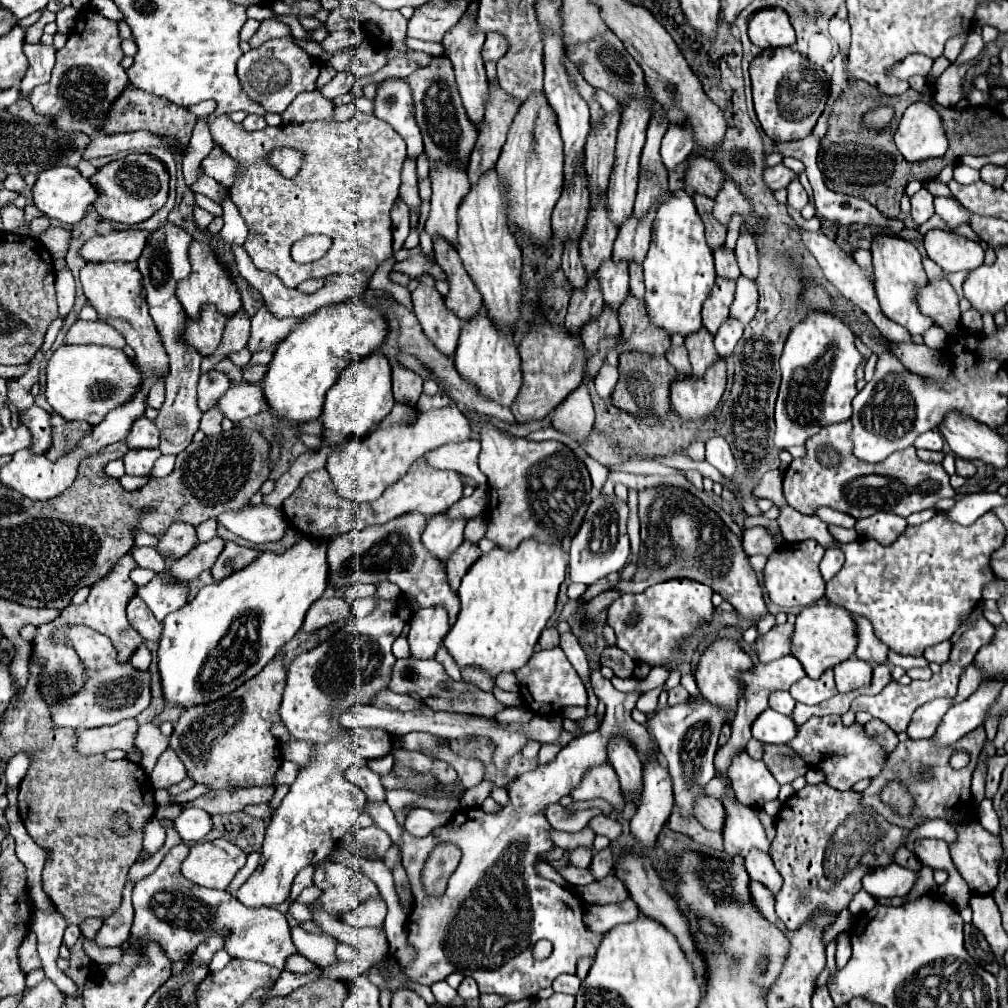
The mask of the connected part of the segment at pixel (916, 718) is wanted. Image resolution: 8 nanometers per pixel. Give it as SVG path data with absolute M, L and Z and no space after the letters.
M933 700L933 702L917 708L917 712L913 714L913 720L907 728L909 738L927 740L929 736L933 736L933 728L937 728L937 724L941 722L941 716L945 716L951 702L953 700Z

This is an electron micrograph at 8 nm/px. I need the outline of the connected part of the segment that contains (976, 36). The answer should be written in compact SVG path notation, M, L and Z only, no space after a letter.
M975 26L973 32L969 34L969 38L967 38L967 42L965 42L965 46L963 46L959 58L957 58L957 64L963 64L963 62L975 58L975 56L981 52L983 46L985 46L985 44L983 44L983 38L981 38L981 28Z

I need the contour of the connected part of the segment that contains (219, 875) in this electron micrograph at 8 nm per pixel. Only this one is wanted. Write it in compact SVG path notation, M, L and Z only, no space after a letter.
M217 838L195 844L183 862L181 874L193 884L225 890L245 862L247 854L239 846Z

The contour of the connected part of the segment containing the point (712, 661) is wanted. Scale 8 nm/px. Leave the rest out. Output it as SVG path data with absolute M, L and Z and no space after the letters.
M717 640L713 646L709 646L697 666L695 672L695 680L697 686L701 690L701 696L715 708L721 708L727 712L727 716L731 718L737 710L737 702L741 696L741 674L743 672L751 672L753 670L753 662L751 658L731 640Z

